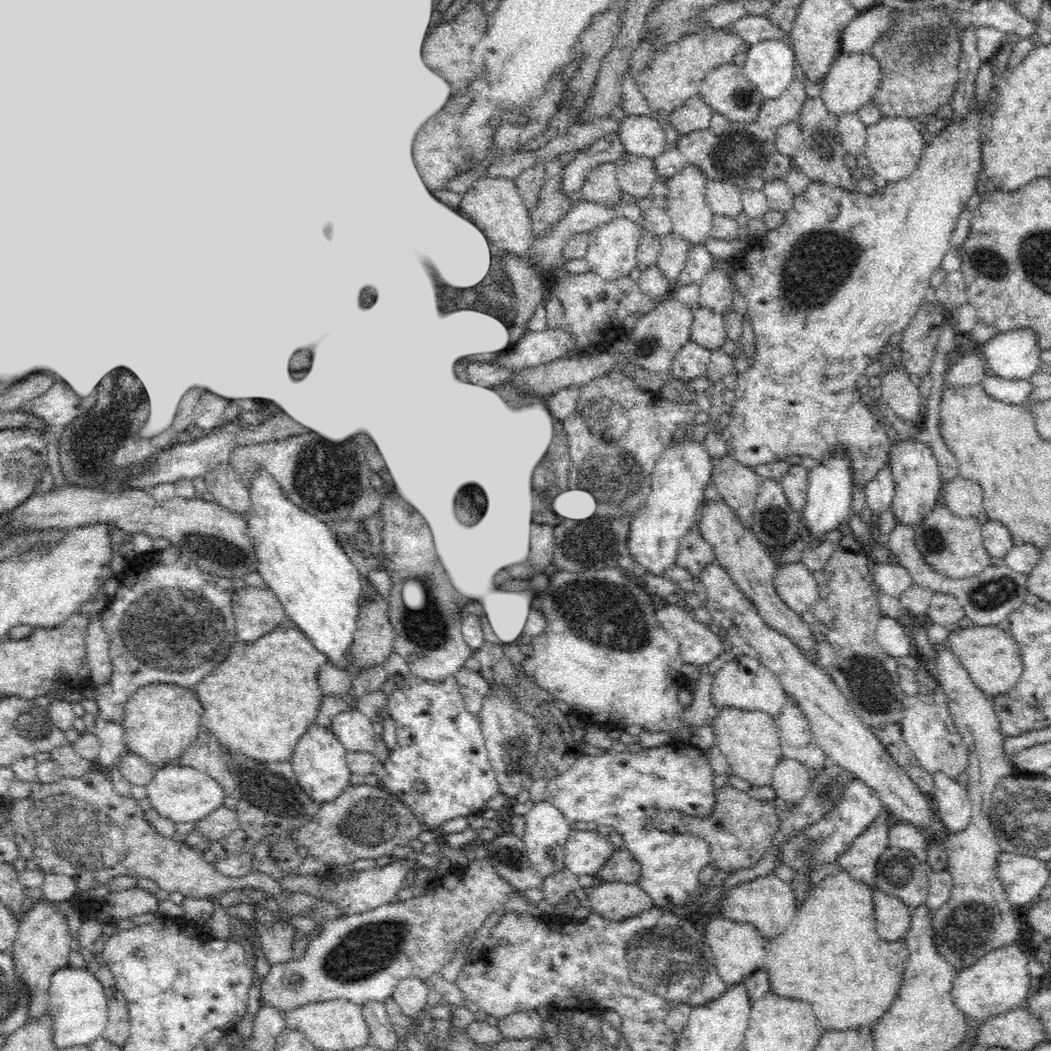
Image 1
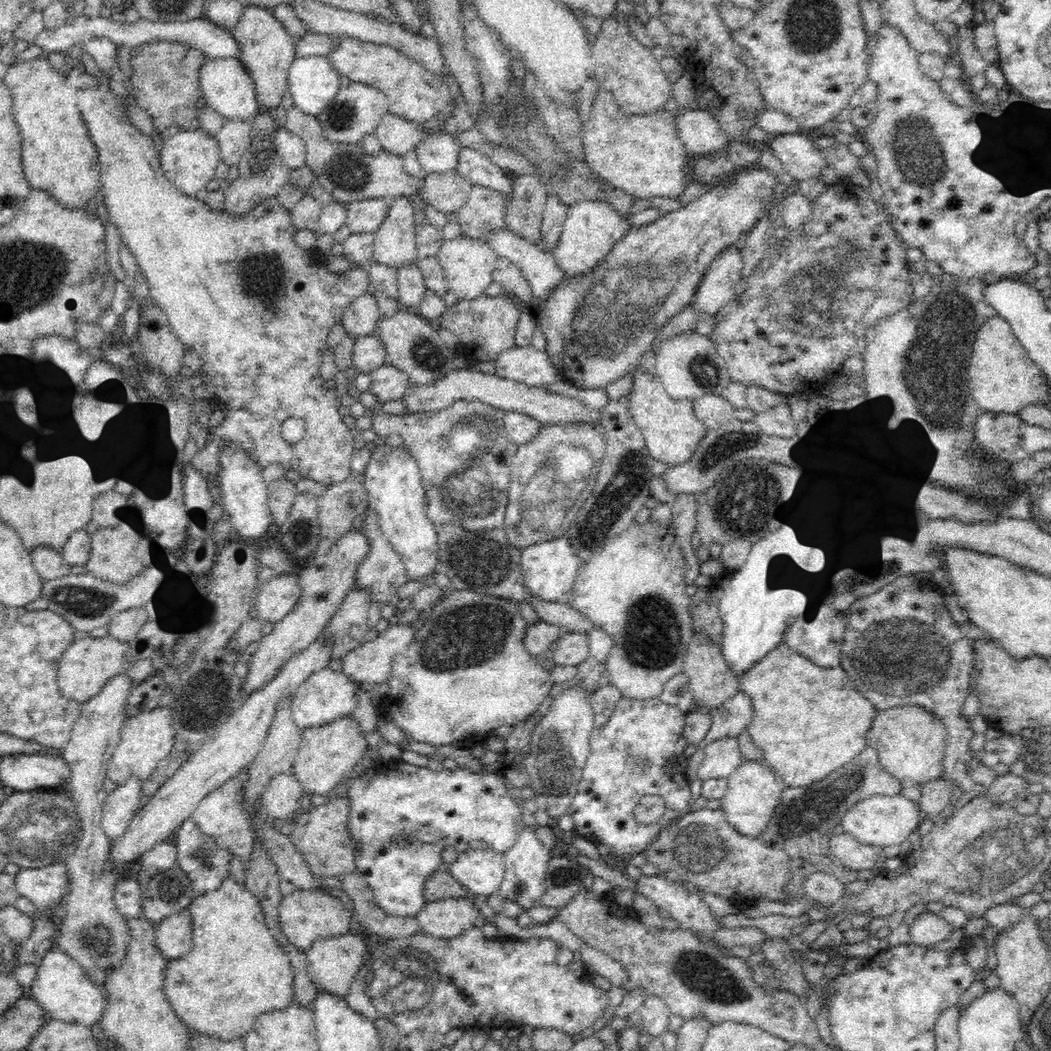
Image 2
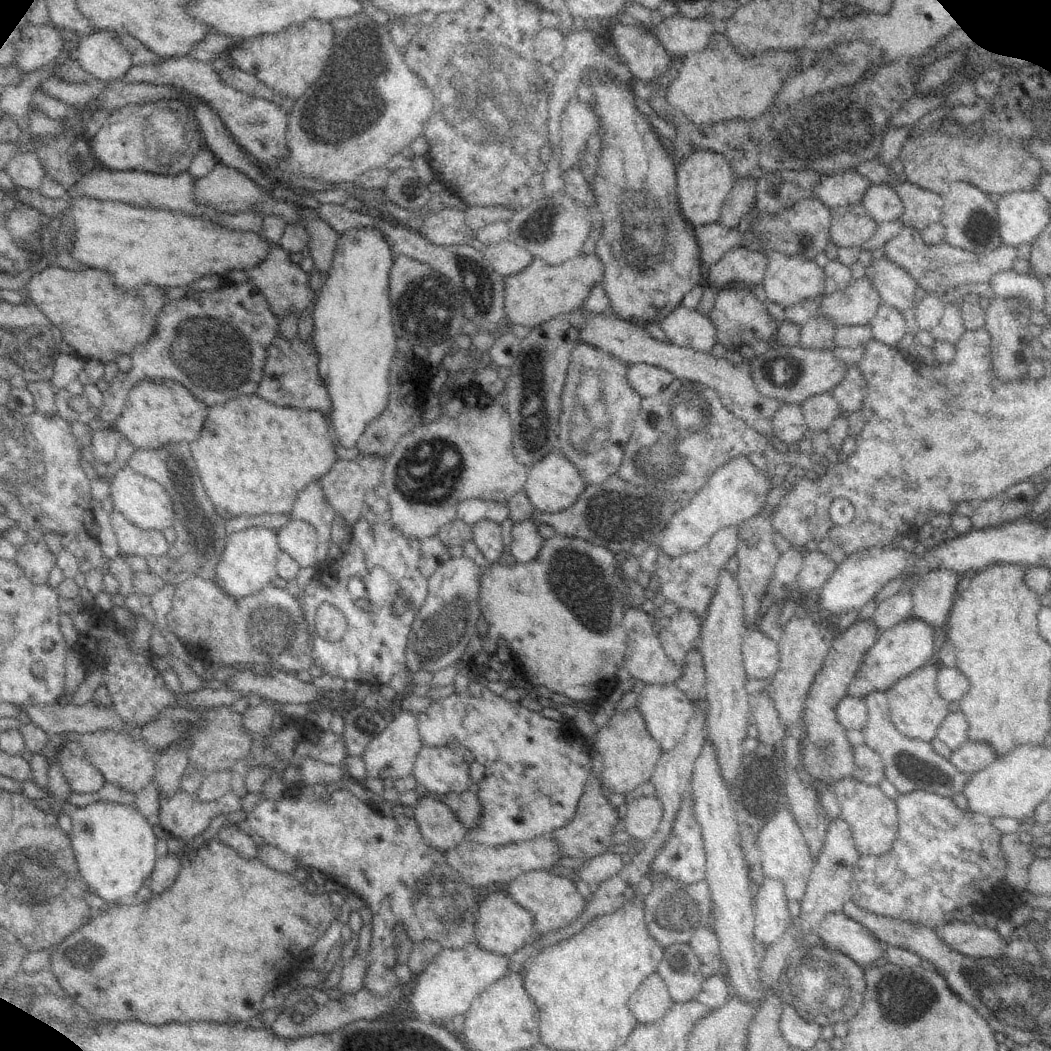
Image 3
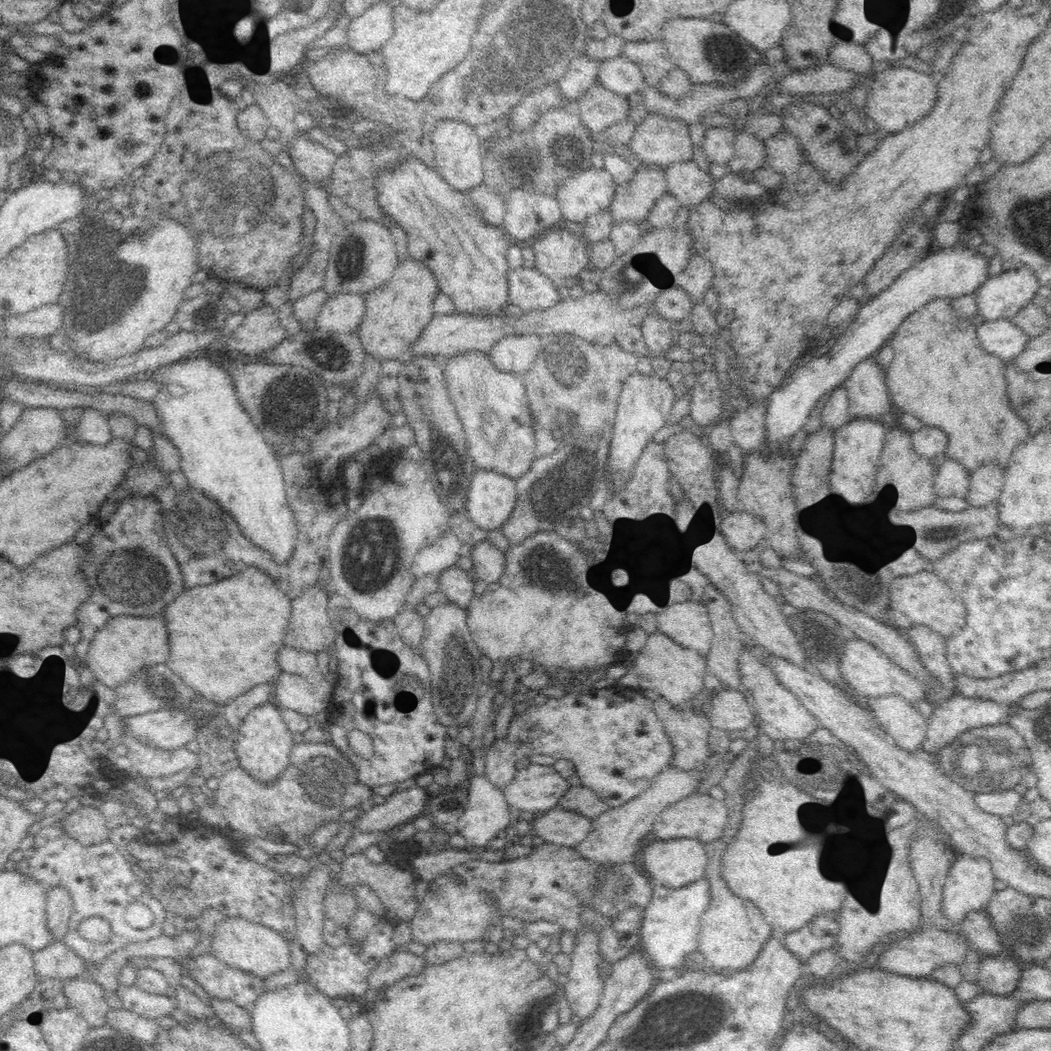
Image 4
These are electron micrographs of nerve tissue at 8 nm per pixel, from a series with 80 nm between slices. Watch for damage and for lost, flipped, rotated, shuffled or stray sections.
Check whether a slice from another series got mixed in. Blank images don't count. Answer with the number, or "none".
none

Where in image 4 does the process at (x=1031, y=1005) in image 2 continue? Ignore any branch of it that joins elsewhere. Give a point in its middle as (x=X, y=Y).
(x=0, y=826)

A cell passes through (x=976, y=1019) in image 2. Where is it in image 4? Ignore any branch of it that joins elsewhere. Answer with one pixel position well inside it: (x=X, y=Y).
(x=13, y=908)

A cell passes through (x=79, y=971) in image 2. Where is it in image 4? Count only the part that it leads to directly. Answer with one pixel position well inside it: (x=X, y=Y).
(x=969, y=886)

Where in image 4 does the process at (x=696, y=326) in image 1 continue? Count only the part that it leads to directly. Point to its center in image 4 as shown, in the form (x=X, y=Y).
(x=674, y=305)

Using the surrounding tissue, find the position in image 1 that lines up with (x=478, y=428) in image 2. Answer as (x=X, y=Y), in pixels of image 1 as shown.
(x=600, y=407)

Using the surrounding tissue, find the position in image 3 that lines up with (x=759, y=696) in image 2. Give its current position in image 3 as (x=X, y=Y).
(x=303, y=467)

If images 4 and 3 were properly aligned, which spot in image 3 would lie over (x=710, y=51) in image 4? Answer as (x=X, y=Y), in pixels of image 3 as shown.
(x=971, y=223)

